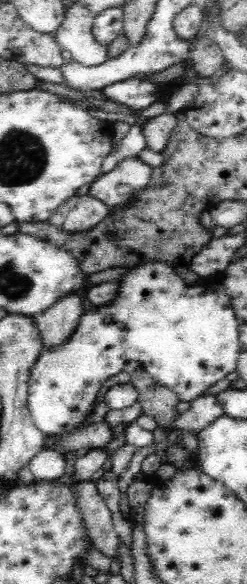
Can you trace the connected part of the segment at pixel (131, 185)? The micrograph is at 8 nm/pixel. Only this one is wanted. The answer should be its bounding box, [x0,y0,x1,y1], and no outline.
[81,157,152,208]

